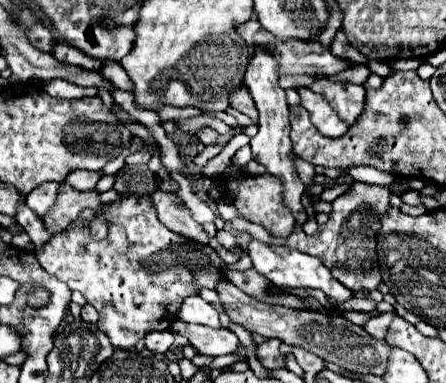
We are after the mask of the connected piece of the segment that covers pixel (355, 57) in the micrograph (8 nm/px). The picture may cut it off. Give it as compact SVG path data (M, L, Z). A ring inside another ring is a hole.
M340 30L330 46L332 54L338 54L338 58L350 58L350 62L358 62L358 64L368 64L368 58L364 54L360 54L346 38L346 34Z

